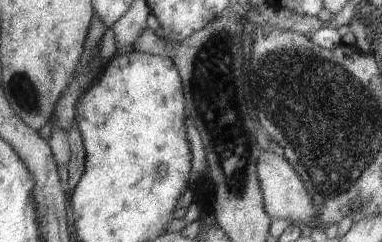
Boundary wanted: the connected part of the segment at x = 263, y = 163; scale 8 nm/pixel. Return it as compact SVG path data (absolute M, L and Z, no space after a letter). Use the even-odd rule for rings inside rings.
M271 149L263 150L258 161L258 172L264 193L267 213L273 220L283 218L301 225L314 225L318 209L306 188L306 183L299 172L287 161Z

